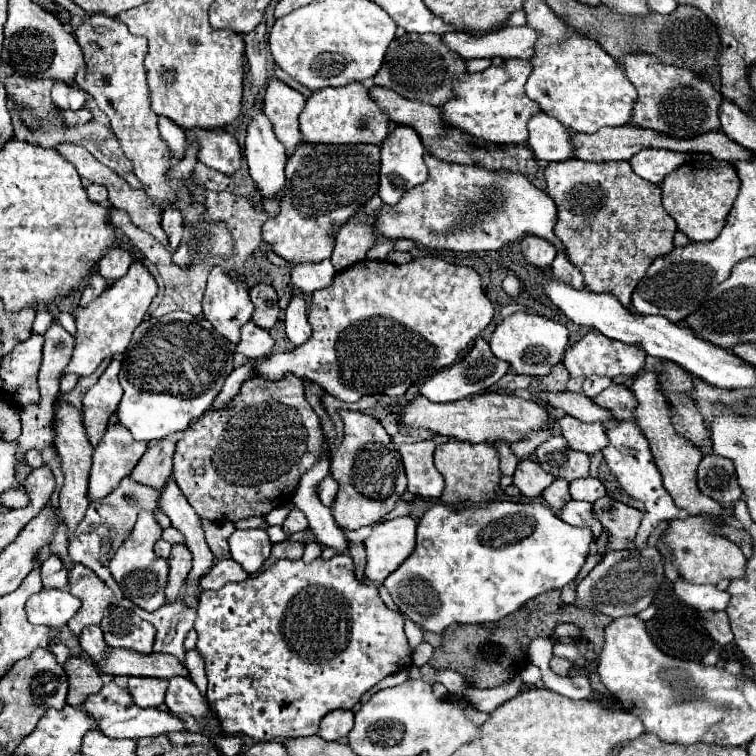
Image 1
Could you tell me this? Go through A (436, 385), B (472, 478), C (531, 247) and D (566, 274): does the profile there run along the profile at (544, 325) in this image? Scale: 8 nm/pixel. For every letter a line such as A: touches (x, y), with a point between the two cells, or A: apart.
A: touches (499, 357)
B: apart
C: apart
D: apart

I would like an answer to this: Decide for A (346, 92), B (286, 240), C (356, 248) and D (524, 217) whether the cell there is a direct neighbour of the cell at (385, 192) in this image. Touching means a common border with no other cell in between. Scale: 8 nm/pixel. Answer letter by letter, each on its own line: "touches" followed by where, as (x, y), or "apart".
A: touches (384, 138)
B: touches (379, 168)
C: touches (380, 197)
D: touches (413, 187)

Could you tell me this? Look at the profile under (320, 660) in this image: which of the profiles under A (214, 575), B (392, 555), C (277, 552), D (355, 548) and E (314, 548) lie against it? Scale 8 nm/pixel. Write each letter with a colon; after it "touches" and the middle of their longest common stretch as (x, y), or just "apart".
A: touches (226, 584)
B: touches (373, 582)
C: touches (289, 559)
D: touches (353, 568)
E: touches (310, 561)

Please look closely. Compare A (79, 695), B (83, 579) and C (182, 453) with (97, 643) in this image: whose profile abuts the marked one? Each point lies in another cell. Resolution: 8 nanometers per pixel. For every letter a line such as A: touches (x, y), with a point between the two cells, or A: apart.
A: touches (90, 659)
B: touches (87, 626)
C: apart

